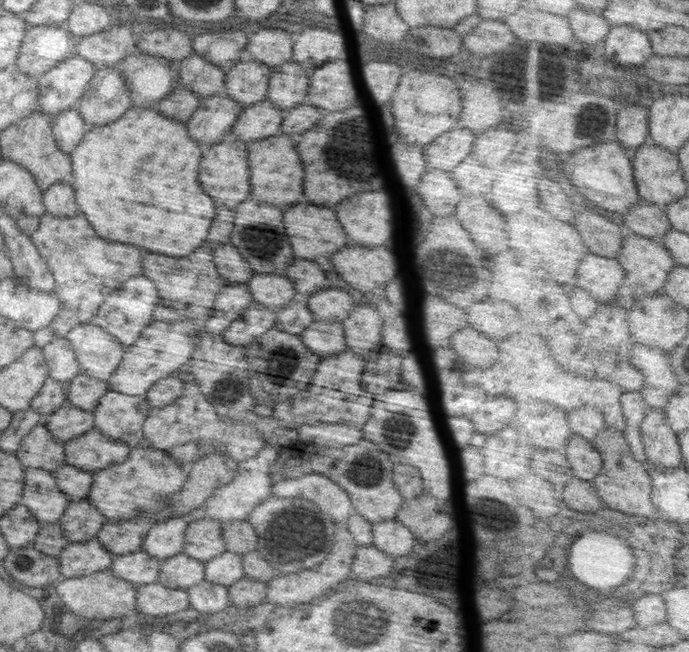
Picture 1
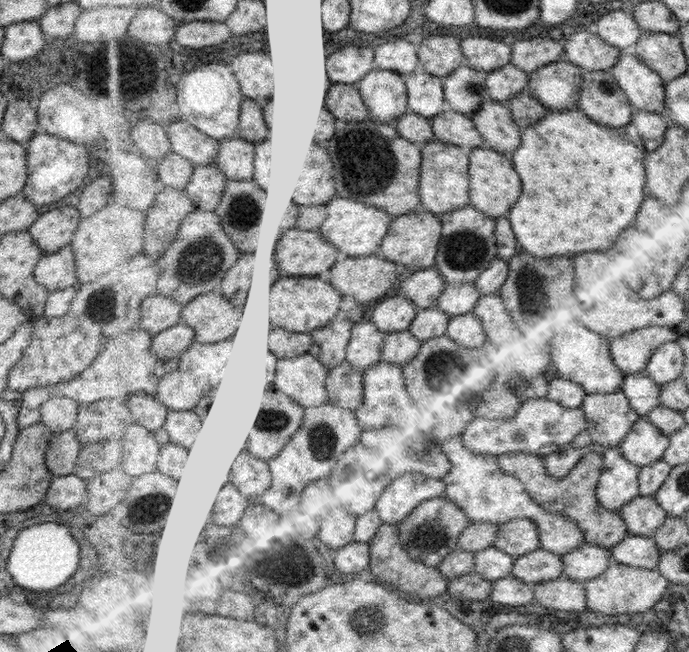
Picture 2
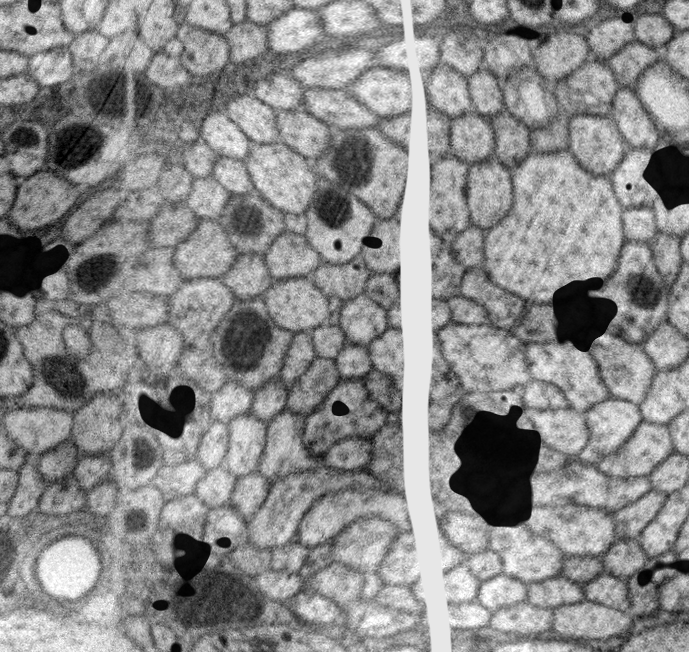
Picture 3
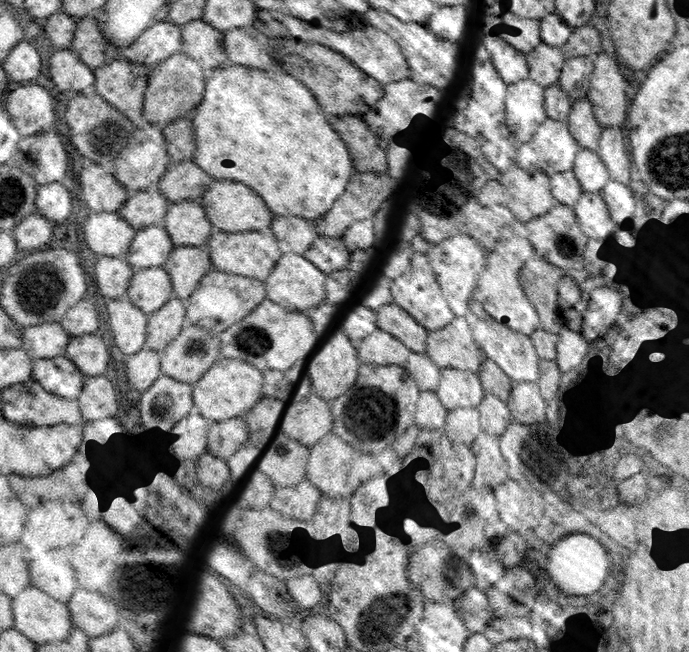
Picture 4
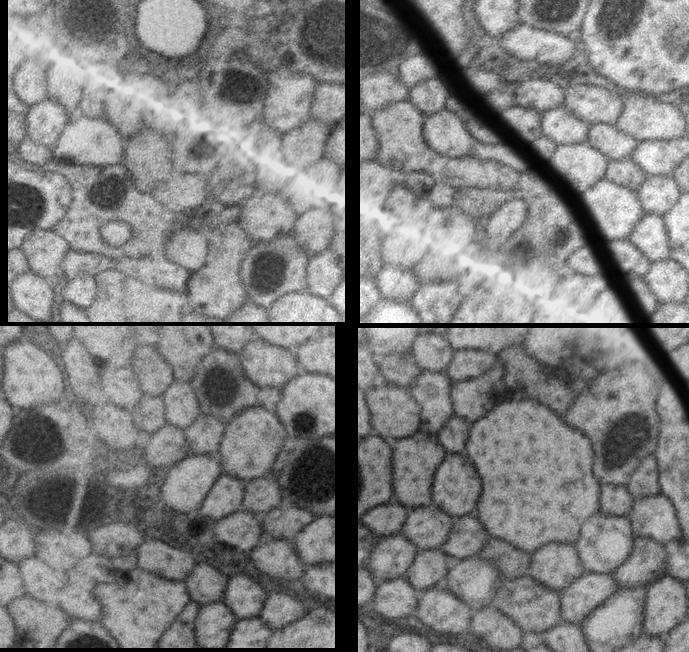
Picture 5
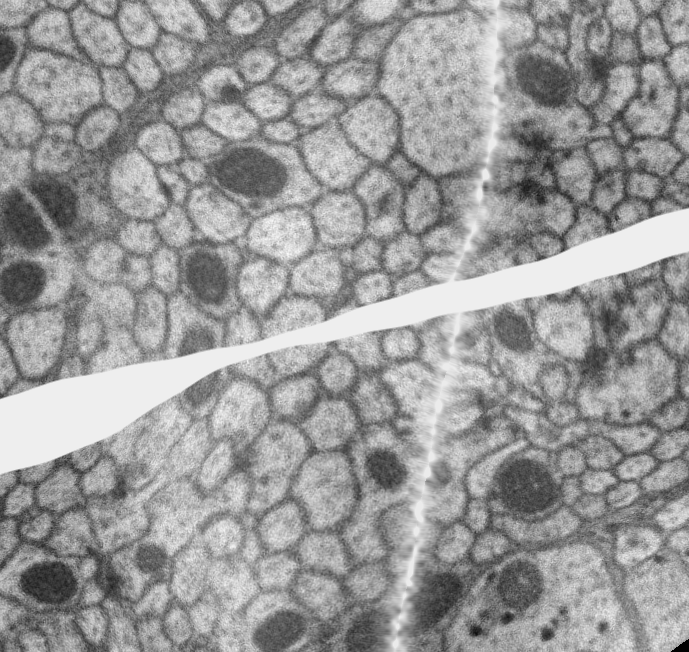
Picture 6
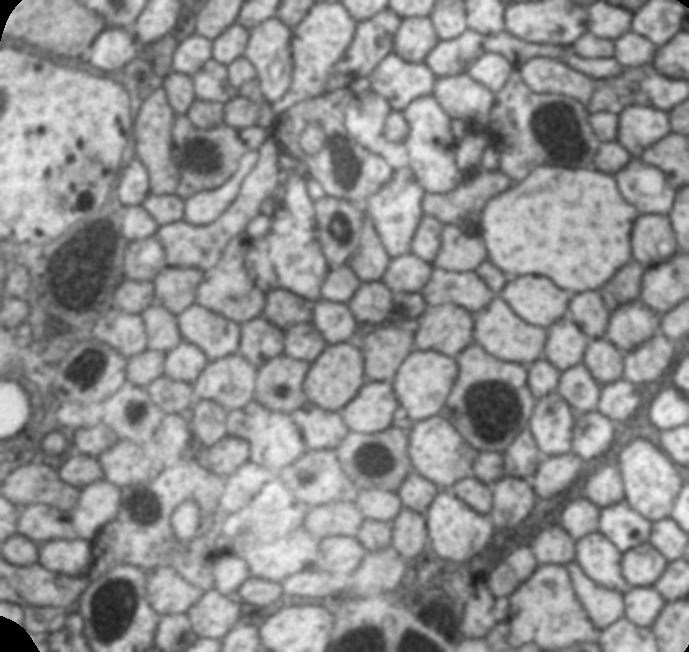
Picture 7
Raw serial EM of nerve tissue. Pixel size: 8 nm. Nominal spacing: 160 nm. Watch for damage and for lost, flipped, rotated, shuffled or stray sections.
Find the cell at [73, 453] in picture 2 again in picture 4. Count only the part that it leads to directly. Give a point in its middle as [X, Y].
[473, 606]

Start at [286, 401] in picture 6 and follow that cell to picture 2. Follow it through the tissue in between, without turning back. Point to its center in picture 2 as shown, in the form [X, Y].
[284, 344]

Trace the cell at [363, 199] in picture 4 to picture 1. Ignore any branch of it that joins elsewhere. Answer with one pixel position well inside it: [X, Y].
[226, 260]

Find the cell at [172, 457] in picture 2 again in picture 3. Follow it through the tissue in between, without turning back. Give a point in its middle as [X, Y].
[171, 482]

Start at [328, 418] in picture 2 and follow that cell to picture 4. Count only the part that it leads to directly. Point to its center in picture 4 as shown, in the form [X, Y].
[456, 344]

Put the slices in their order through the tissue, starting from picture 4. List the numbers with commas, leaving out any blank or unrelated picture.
4, 3, 5, 7, 6, 1, 2

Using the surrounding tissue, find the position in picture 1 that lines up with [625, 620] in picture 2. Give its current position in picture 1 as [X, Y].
[93, 622]

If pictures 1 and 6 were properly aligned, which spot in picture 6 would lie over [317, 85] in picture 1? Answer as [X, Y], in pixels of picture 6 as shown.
[240, 111]

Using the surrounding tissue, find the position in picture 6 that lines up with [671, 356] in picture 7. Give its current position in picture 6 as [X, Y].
[307, 11]

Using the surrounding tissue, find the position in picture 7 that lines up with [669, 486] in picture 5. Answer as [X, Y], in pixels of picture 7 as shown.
[613, 107]

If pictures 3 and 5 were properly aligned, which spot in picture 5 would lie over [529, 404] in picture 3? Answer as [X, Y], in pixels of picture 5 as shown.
[562, 276]

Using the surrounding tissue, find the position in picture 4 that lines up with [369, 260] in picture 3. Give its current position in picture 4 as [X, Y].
[307, 302]

